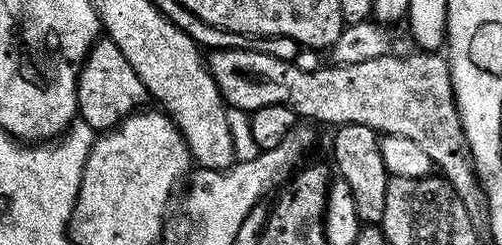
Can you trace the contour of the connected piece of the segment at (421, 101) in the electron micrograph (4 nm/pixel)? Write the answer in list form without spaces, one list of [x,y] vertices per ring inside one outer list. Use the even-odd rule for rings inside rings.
[[[226,45],[209,52],[208,66],[218,92],[233,110],[253,113],[268,105],[284,105],[301,118],[303,115],[306,119],[319,119],[333,125],[368,125],[382,135],[416,141],[416,145],[428,153],[441,178],[447,179],[452,189],[456,189],[464,201],[464,209],[468,209],[472,217],[472,225],[481,228],[486,194],[482,192],[474,161],[466,148],[449,62],[443,56],[441,59],[438,53],[394,54],[360,61],[360,65],[323,65],[312,73],[304,73],[294,62],[270,56],[261,49],[253,51],[250,47]]]

